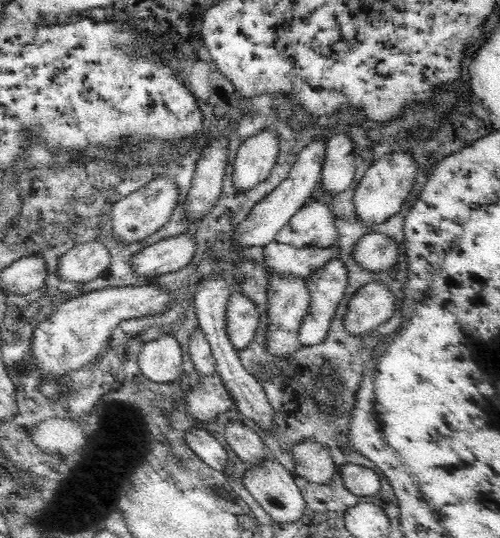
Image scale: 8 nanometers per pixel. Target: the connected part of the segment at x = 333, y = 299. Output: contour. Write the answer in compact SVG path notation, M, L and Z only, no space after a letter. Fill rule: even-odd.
M331 258L323 263L323 267L317 268L304 280L310 300L307 314L303 317L304 319L298 332L298 338L302 347L311 347L321 343L329 332L331 319L335 315L337 305L343 299L343 291L347 287L347 270L345 270L345 265L341 260Z

